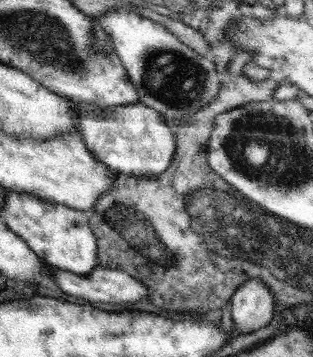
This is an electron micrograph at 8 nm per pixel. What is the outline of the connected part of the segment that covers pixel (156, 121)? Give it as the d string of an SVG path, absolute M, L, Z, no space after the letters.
M143 103L101 108L78 105L77 129L85 146L94 157L116 173L129 177L156 177L164 173L176 153L174 132L163 120L161 112Z

